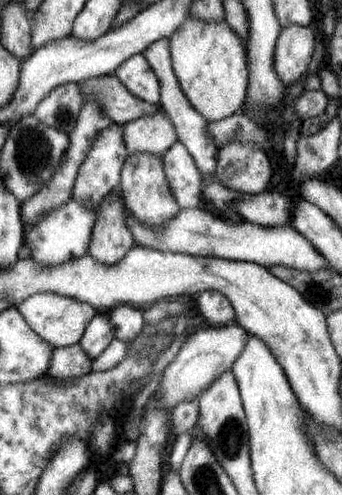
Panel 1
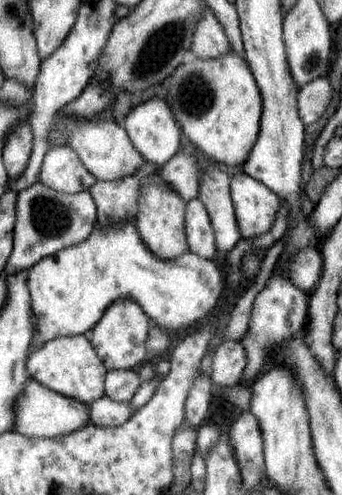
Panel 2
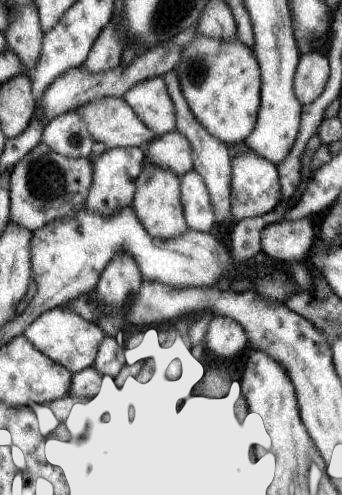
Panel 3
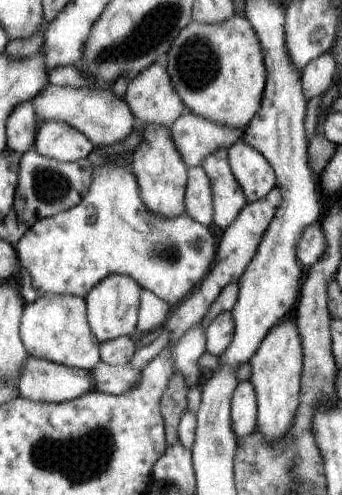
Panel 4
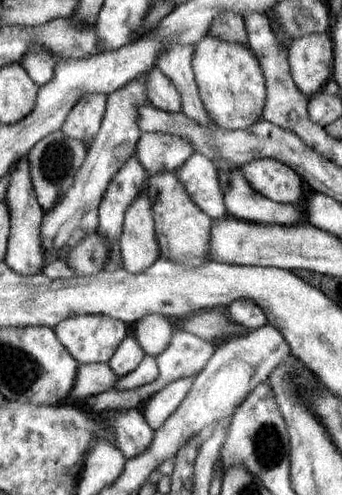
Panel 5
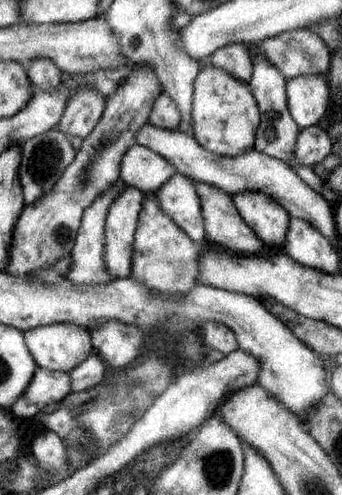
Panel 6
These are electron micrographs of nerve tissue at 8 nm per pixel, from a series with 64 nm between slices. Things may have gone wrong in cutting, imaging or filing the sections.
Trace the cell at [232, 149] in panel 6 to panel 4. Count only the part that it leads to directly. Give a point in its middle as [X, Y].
[219, 71]

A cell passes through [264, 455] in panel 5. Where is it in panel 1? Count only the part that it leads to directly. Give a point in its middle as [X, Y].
[221, 418]

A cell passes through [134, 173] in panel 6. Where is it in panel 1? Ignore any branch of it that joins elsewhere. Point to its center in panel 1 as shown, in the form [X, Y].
[154, 134]

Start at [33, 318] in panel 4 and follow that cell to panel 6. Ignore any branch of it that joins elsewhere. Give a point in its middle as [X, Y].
[56, 347]

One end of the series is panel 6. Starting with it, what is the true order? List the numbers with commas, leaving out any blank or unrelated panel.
6, 5, 1, 3, 2, 4

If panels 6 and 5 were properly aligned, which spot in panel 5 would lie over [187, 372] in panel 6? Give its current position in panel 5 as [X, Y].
[224, 351]

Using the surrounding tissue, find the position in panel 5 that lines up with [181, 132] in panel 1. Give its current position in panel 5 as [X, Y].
[203, 140]

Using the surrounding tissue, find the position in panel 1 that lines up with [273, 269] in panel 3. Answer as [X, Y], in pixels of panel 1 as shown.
[262, 240]

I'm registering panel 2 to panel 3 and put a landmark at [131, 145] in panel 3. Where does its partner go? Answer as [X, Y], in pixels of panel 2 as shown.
[132, 177]

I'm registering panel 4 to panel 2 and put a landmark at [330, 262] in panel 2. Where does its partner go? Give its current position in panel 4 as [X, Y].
[326, 237]

